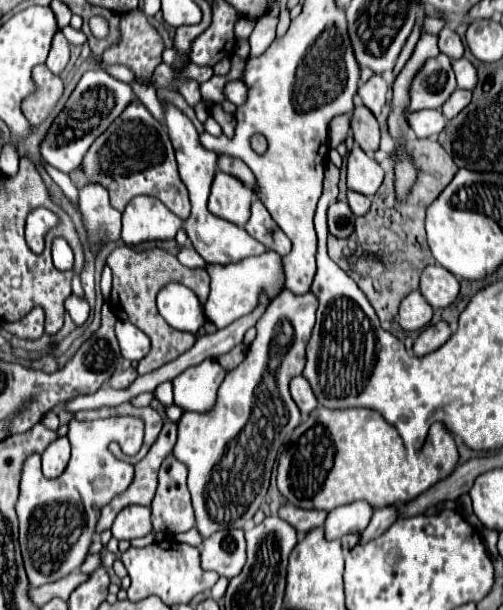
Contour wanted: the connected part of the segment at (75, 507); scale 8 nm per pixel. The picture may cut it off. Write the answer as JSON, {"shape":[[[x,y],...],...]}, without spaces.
{"shape":[[[109,417],[97,421],[73,421],[68,423],[67,437],[71,444],[71,461],[61,477],[47,479],[41,469],[41,455],[31,453],[23,463],[21,495],[17,501],[19,515],[19,543],[23,551],[25,571],[29,583],[41,587],[45,583],[59,581],[71,571],[79,569],[89,555],[95,527],[101,509],[133,481],[133,465],[119,461],[109,451],[109,443],[115,437],[139,437],[139,419],[135,417]]]}

